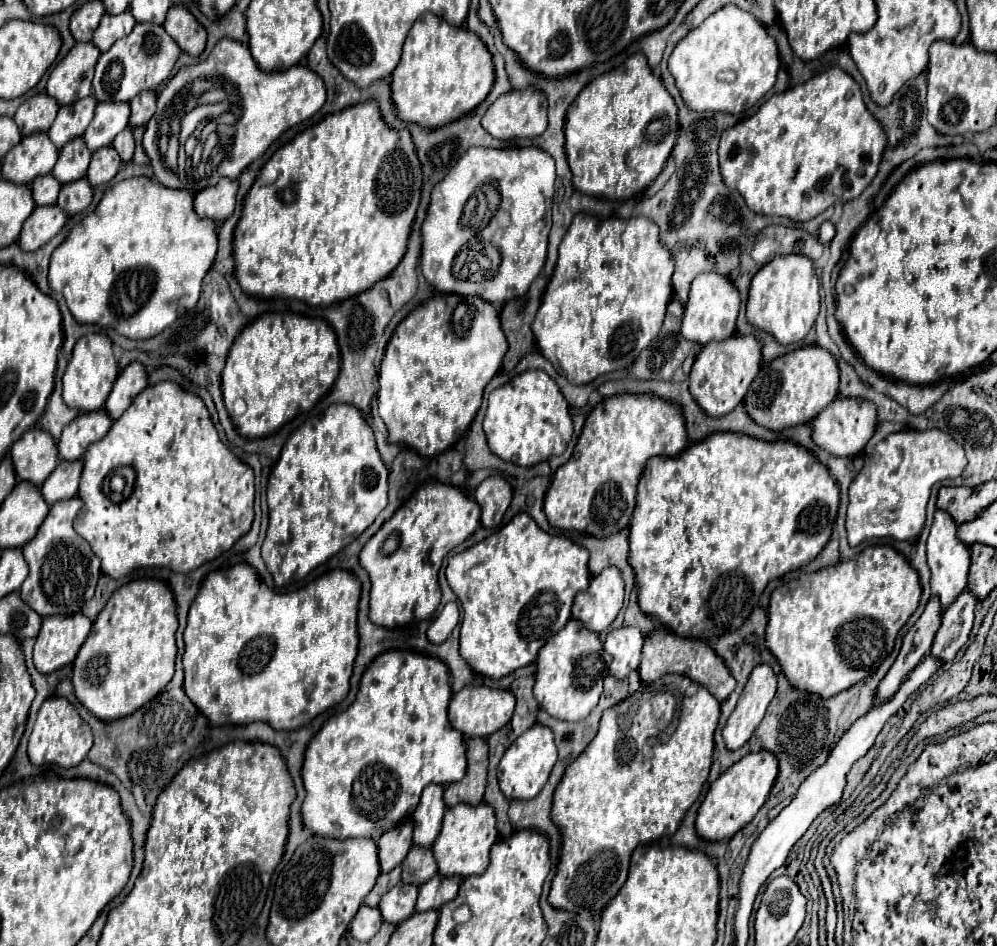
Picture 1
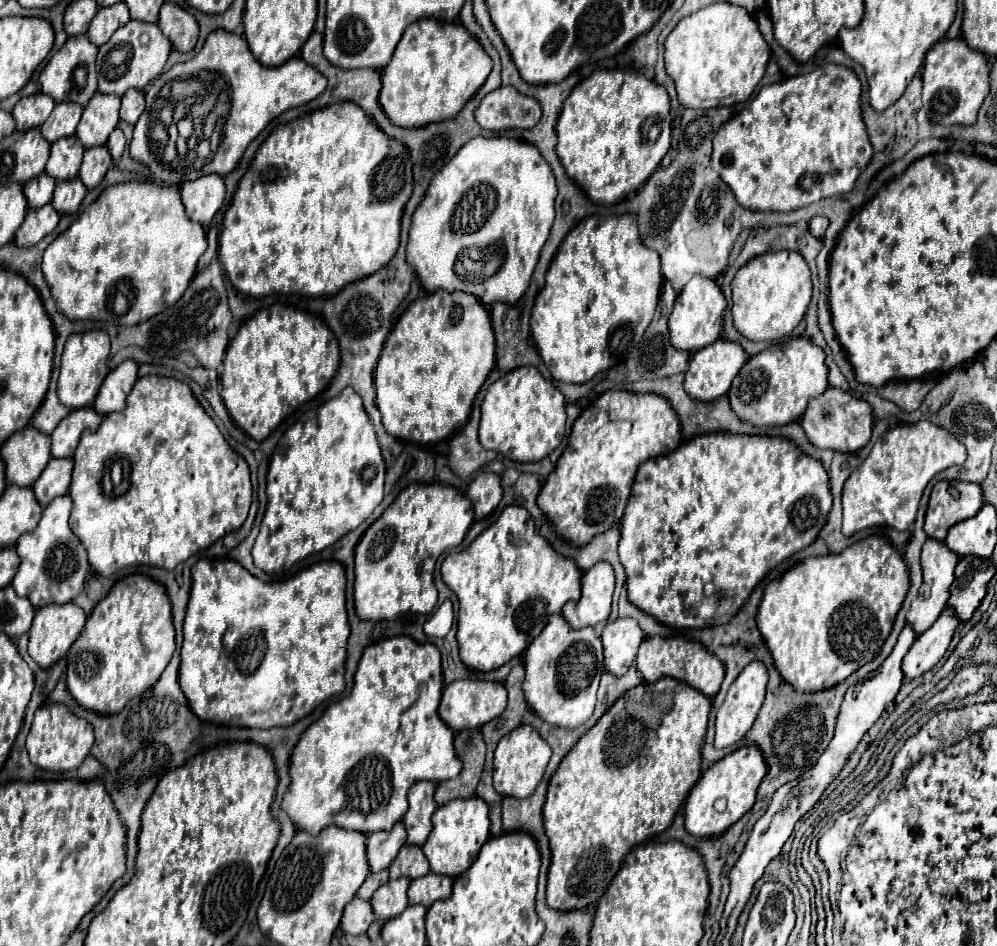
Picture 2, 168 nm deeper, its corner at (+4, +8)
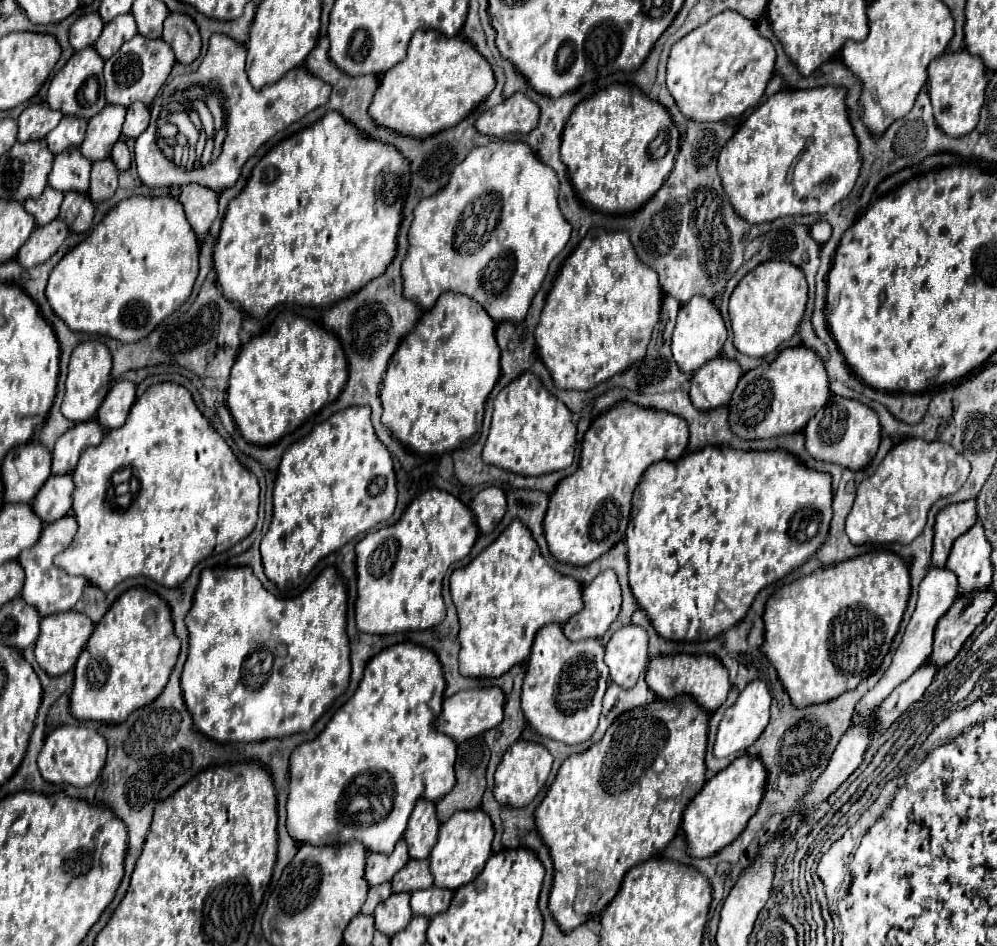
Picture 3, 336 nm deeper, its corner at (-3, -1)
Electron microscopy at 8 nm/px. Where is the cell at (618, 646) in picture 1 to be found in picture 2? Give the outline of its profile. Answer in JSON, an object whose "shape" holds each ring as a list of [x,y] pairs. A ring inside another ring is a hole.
{"shape":[[[616,618],[602,630],[604,668],[616,676],[624,676],[632,666],[644,632],[634,618]]]}

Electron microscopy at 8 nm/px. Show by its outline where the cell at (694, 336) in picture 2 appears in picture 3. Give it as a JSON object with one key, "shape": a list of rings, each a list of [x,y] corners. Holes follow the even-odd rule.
{"shape":[[[695,295],[695,299],[691,299],[679,309],[677,323],[673,329],[673,341],[671,341],[673,359],[681,371],[693,373],[713,357],[721,355],[725,339],[727,339],[727,329],[719,309],[709,299],[703,299],[703,295]]]}

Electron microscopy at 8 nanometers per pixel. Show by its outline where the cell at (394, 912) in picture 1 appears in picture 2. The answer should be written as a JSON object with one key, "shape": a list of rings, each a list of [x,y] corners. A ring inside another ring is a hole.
{"shape":[[[398,878],[386,882],[382,888],[378,888],[372,896],[372,910],[378,920],[392,920],[398,914],[402,914],[408,908],[408,878]]]}

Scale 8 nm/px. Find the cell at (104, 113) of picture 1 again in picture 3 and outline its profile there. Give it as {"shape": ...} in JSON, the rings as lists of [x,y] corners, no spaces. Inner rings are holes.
{"shape":[[[107,105],[103,111],[89,119],[85,141],[81,143],[81,153],[91,159],[99,161],[111,155],[111,147],[121,137],[121,127],[125,119],[125,107],[121,105]]]}

